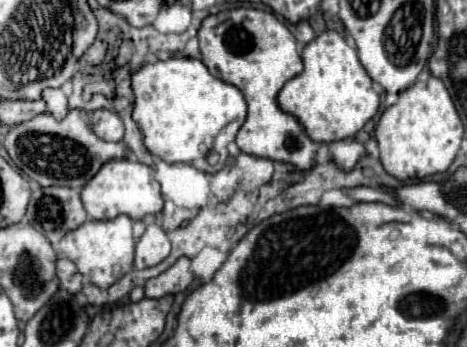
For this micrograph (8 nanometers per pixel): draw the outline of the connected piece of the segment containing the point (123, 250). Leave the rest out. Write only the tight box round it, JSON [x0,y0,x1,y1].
[59,216,135,290]

